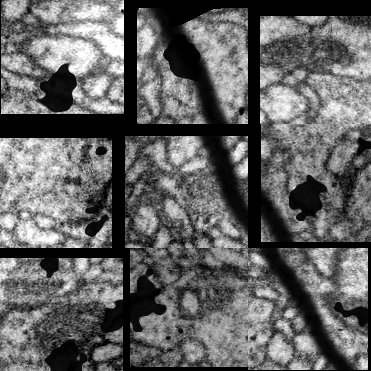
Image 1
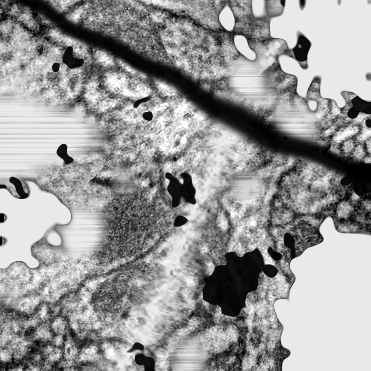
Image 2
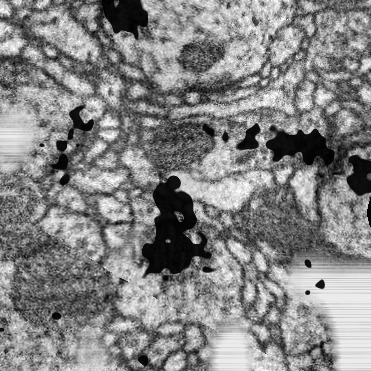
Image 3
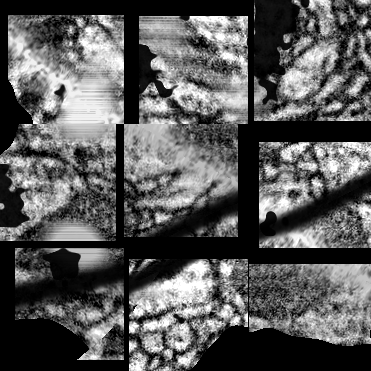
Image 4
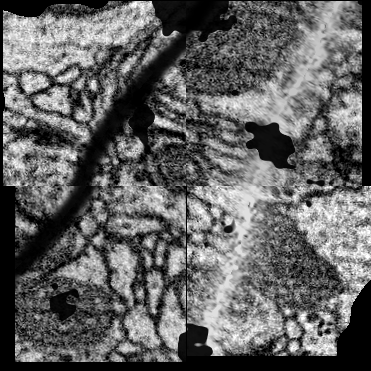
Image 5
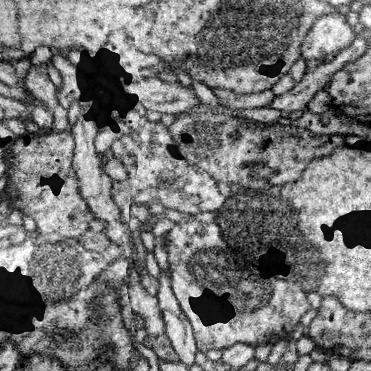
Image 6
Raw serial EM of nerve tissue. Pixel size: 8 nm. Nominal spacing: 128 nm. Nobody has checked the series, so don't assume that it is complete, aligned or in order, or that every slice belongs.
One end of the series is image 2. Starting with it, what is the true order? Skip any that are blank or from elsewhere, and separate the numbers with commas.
2, 6, 5, 4, 3, 1

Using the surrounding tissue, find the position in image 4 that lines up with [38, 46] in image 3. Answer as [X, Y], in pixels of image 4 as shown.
[359, 63]

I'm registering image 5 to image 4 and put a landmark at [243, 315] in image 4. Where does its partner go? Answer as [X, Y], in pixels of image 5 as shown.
[111, 353]

